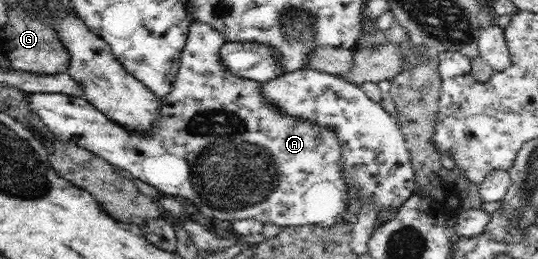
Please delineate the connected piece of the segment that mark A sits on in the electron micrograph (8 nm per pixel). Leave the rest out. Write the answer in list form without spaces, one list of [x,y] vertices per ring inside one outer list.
[[[192,18],[190,23],[187,41],[183,47],[183,53],[180,59],[180,68],[178,75],[175,76],[173,88],[167,96],[159,97],[159,116],[157,116],[156,124],[151,131],[147,133],[135,133],[127,129],[123,129],[121,125],[115,124],[106,114],[97,110],[83,95],[75,96],[73,94],[65,93],[26,93],[27,106],[41,119],[43,123],[49,127],[49,131],[63,142],[75,143],[78,147],[85,148],[102,156],[108,160],[114,167],[123,168],[125,172],[131,174],[134,178],[139,178],[143,182],[147,182],[159,190],[160,194],[164,196],[183,196],[187,200],[191,200],[197,206],[199,212],[211,218],[219,220],[241,220],[244,218],[253,218],[265,222],[272,222],[277,226],[294,227],[303,225],[322,225],[327,228],[337,224],[343,220],[342,216],[345,214],[347,205],[350,199],[350,192],[348,191],[345,179],[342,173],[342,154],[341,144],[335,135],[335,130],[327,129],[327,127],[319,127],[317,123],[311,123],[311,120],[303,120],[290,116],[290,114],[283,114],[278,111],[278,108],[270,105],[266,98],[262,96],[262,83],[258,80],[251,80],[243,78],[231,73],[223,61],[221,61],[221,50],[223,43],[226,41],[223,34],[211,27],[207,23],[197,21]]]

